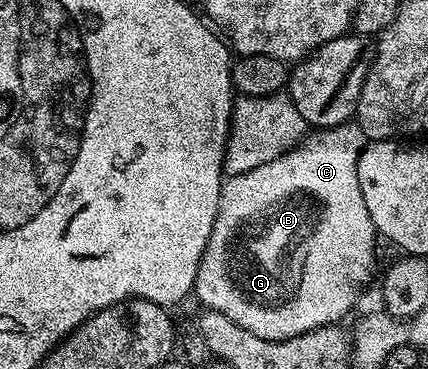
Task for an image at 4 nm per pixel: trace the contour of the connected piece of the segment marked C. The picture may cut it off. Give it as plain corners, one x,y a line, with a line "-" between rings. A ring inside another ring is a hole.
356,124
335,126
331,130
317,128
278,159
260,164
246,174
226,177
221,183
217,213
221,220
215,220
221,224
221,234
231,232
233,225
242,219
254,221
258,210
263,210
269,206
269,202
275,202
293,190
313,190
314,194
321,194
321,198
325,198
325,218
322,218
323,228
309,246
300,297
289,302
289,306
281,306
281,310
261,310
261,306
249,306
245,298
237,298
237,290
233,290
233,286
229,286
229,278
225,278
225,242
211,240
207,242
197,273
195,298
202,302
201,306
222,313
228,320
233,320
235,324
267,341
286,341
323,326
323,316
327,316
323,310
327,310
325,300
329,298
327,292
331,286
331,266
337,266
337,258
345,258
347,246
351,246
351,242
375,242
373,221
365,212
363,188
359,188
357,171
359,156
366,142
365,135
-
321,276
327,280
321,282

